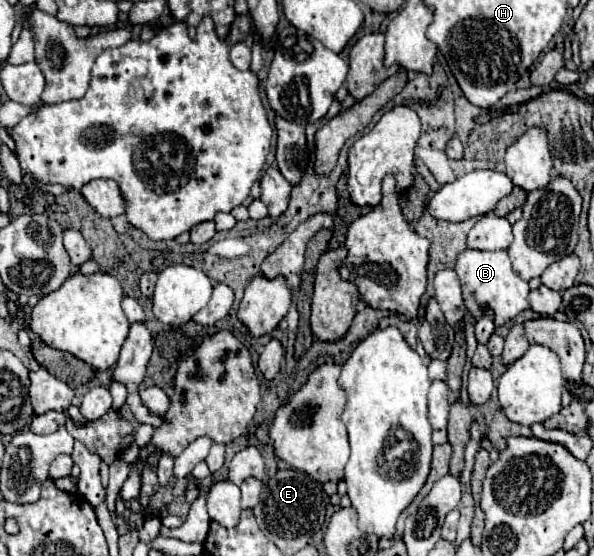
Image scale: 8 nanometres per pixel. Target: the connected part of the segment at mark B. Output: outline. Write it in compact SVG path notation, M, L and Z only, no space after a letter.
M466 248L458 254L454 272L462 282L462 294L466 302L466 312L470 316L470 324L476 324L482 318L482 306L488 306L494 312L494 326L500 328L506 322L514 320L520 312L528 308L528 282L522 280L510 264L506 250L472 250Z

